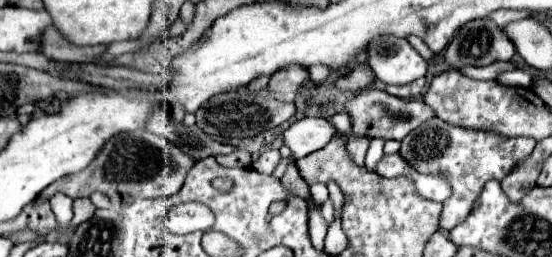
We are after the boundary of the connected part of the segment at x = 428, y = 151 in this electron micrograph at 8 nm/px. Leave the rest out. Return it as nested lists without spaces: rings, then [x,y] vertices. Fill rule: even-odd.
[[[439,117],[427,121],[419,129],[411,131],[401,141],[403,157],[421,173],[441,173],[449,179],[453,187],[453,195],[443,203],[441,213],[441,229],[449,233],[455,225],[465,221],[469,215],[473,201],[483,191],[485,183],[495,179],[501,181],[519,161],[523,161],[535,147],[535,139],[531,137],[503,137],[499,133],[461,129],[441,121]]]

